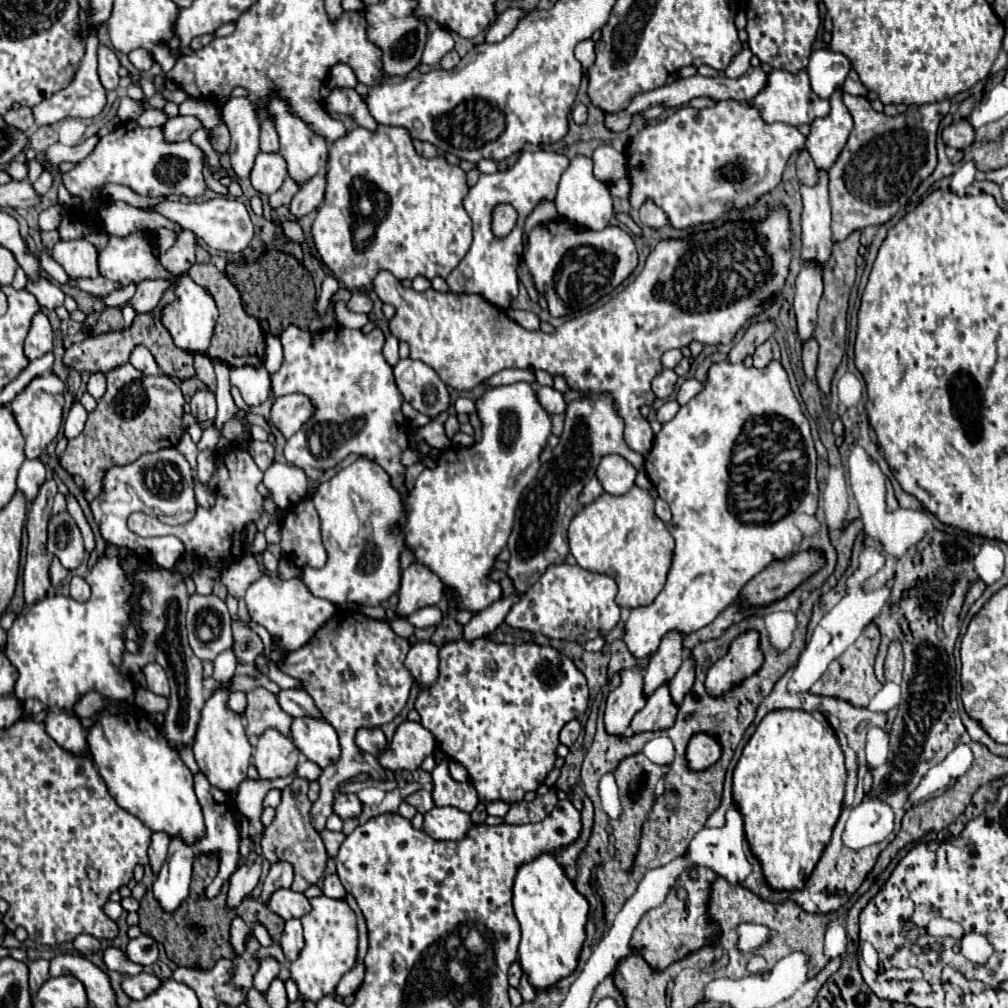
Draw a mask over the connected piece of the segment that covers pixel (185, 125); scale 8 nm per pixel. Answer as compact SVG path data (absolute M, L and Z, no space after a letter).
M175 116L167 120L165 136L167 140L187 140L199 128L201 128L201 122L197 116Z

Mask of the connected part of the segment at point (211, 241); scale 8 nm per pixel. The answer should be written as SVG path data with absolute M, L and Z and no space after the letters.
M217 196L213 200L201 202L201 204L181 204L181 202L169 202L167 198L149 206L151 212L157 212L165 218L169 218L171 222L179 224L181 228L189 228L195 232L195 236L203 238L211 248L215 250L223 250L223 252L241 252L253 238L253 222L249 218L249 212L245 208L245 204L237 198L229 198L229 196Z

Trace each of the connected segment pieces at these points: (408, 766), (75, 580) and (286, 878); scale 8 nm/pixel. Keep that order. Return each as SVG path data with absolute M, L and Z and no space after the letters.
M405 720L397 726L391 744L381 752L379 764L389 770L417 770L421 762L435 754L435 738L419 722Z
M73 576L71 578L71 598L75 598L77 602L85 602L85 600L89 600L89 596L91 596L91 588L85 582L85 578Z
M275 862L271 864L271 870L263 882L263 900L267 902L267 898L271 896L271 892L275 892L275 888L291 888L293 882L293 866L289 862Z

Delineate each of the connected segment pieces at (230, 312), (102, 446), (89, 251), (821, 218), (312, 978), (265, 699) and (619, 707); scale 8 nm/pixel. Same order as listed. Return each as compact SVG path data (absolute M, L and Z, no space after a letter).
M195 262L187 272L185 272L195 284L199 284L201 288L205 288L215 304L217 304L217 310L219 310L219 318L215 322L215 330L213 330L213 336L211 336L211 344L209 348L205 350L205 356L207 358L217 358L229 366L263 366L263 356L265 356L265 332L259 324L257 318L249 318L245 312L243 312L243 306L241 306L241 298L239 298L239 292L233 284L229 284L229 278L217 270L215 264L199 264Z
M123 364L115 370L109 370L107 374L107 392L105 396L97 402L97 408L89 414L85 430L75 438L69 440L59 464L61 468L65 468L71 476L79 474L85 480L85 498L87 502L91 502L99 492L101 492L101 482L103 482L103 472L105 468L109 468L111 464L127 464L131 460L137 460L143 452L155 452L159 448L169 448L169 446L177 446L183 426L181 426L181 418L183 418L183 404L185 398L179 390L179 386L163 376L147 376L141 374L139 370L135 370L131 364Z
M87 238L59 240L53 250L53 260L63 266L69 278L95 278L97 270L97 248Z
M817 170L817 184L805 186L801 184L803 198L803 260L815 260L819 264L827 262L831 254L831 206L829 206L829 190L827 190L827 172Z
M325 894L309 898L311 910L301 916L305 946L299 956L291 962L291 978L295 980L299 992L307 996L307 1000L319 1002L323 996L333 994L335 984L341 980L345 972L349 972L357 958L357 914L345 900L335 900Z
M255 688L247 692L247 736L261 736L267 728L275 728L277 732L289 736L291 716L287 716L279 704L275 704L275 694L265 688Z
M631 666L621 670L621 684L609 692L605 706L605 728L609 734L623 734L633 716L645 706L643 670Z

